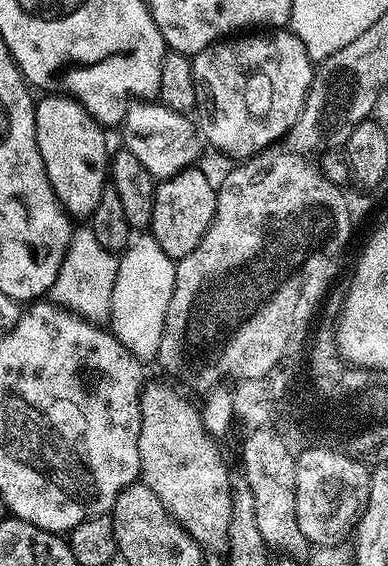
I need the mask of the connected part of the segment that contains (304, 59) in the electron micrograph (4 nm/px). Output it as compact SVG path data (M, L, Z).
M268 30L265 36L248 36L252 34L240 34L235 38L225 38L216 41L215 44L204 48L201 52L191 57L192 69L194 70L194 86L196 87L196 112L198 119L198 131L205 141L208 140L220 152L225 152L228 156L240 156L236 158L247 158L255 156L258 152L263 152L271 144L277 143L288 135L288 131L294 126L298 114L304 108L304 99L308 93L308 87L312 81L314 71L314 61L308 57L308 51L302 41L290 30Z

